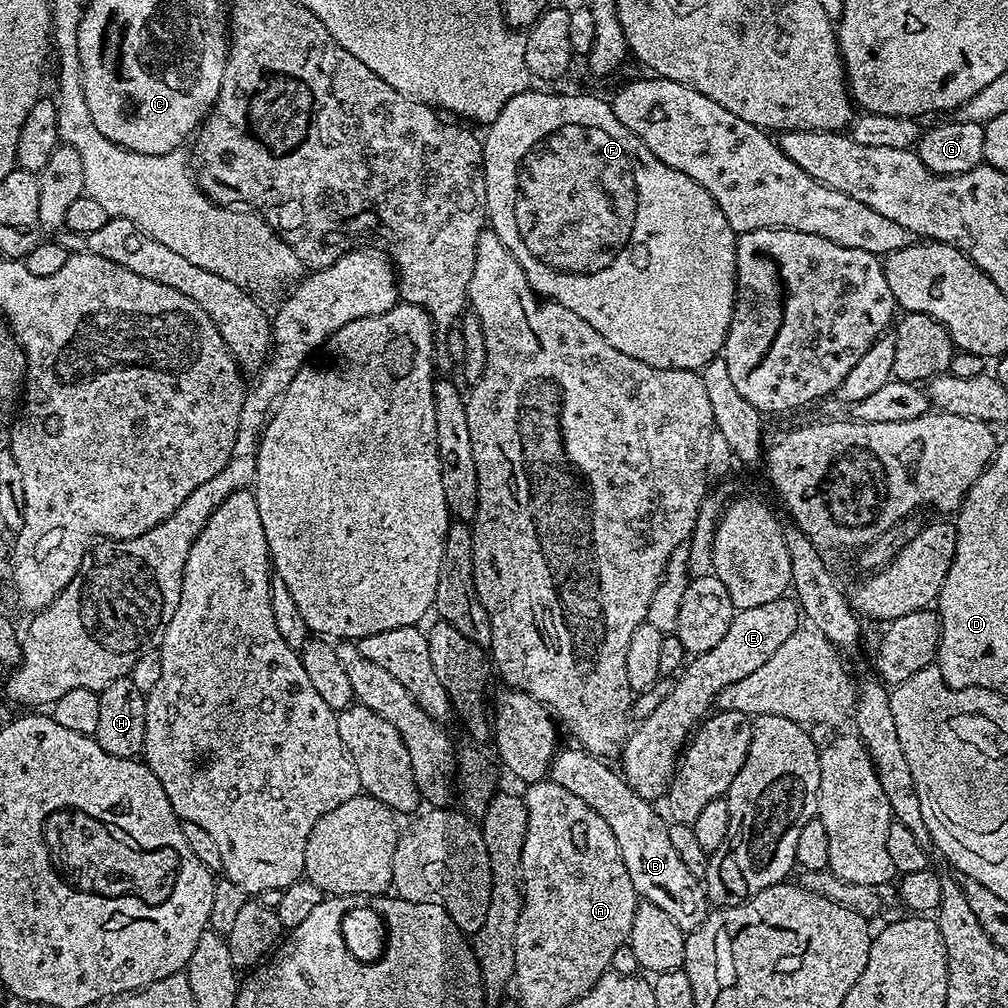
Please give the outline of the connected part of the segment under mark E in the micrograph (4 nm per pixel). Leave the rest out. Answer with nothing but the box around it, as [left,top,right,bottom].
[618,598,801,801]

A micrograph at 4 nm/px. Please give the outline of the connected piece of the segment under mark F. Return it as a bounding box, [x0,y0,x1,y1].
[482,90,738,372]

